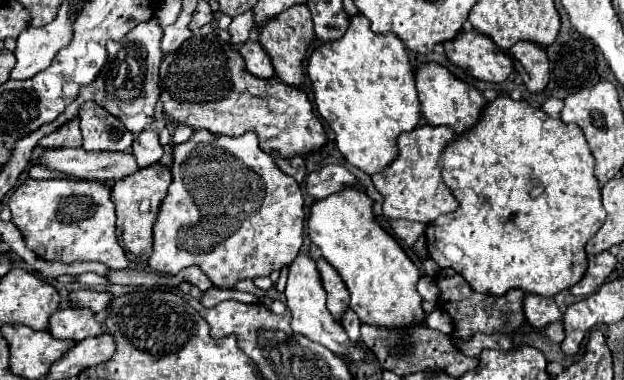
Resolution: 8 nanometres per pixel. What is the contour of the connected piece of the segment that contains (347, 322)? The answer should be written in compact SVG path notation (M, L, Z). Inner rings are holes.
M346 310L346 314L342 316L342 328L354 344L360 342L360 318L354 314L354 310Z

